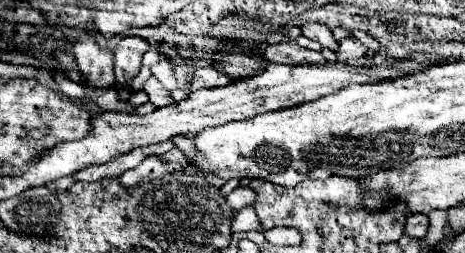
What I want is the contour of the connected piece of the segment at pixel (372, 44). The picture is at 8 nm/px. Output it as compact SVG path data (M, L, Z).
M352 29L350 32L355 35L355 38L360 40L368 49L378 53L380 50L379 43L368 33L357 29Z

